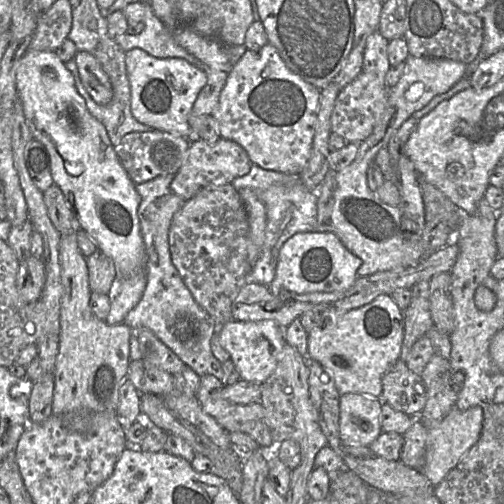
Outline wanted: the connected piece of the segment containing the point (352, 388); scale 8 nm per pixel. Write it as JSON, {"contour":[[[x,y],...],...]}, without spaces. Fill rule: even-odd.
{"contour":[[[388,294],[348,311],[323,310],[321,324],[308,333],[307,358],[330,371],[338,393],[381,398],[383,376],[400,359],[404,313]]]}

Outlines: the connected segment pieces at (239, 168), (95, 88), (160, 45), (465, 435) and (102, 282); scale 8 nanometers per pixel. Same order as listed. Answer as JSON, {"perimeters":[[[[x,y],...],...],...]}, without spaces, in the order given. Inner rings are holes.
{"perimeters":[[[[221,137],[215,143],[203,139],[190,142],[187,157],[171,183],[171,191],[186,201],[206,187],[231,184],[237,177],[248,174],[251,166],[245,149],[233,140]]],[[[77,51],[75,61],[81,81],[92,99],[100,105],[108,104],[113,98],[113,88],[99,61],[86,51]]],[[[145,3],[145,7],[144,30],[138,35],[126,32],[116,37],[115,42],[124,51],[140,48],[157,58],[183,58],[205,71],[204,63],[175,42],[171,30],[158,19],[152,6]]],[[[456,406],[443,418],[438,426],[427,430],[426,462],[420,472],[437,486],[479,439],[483,424],[483,410],[473,406],[460,410]]],[[[98,248],[93,254],[86,257],[86,262],[91,292],[108,295],[117,276],[114,261]]]]}

